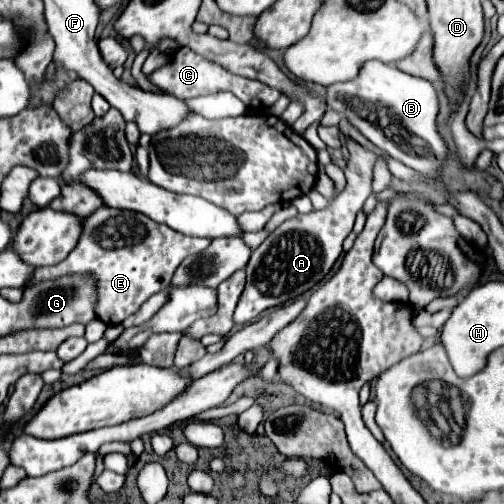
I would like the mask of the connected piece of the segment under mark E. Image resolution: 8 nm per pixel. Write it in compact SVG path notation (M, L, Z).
M103 206L99 210L95 210L91 216L85 218L83 222L83 234L79 244L75 246L75 250L57 266L47 266L47 268L37 268L35 274L29 278L31 282L37 282L39 278L57 278L63 274L71 274L71 272L93 272L95 278L99 280L99 304L97 304L97 316L101 322L115 326L121 324L125 318L129 318L133 312L137 312L141 308L141 304L153 296L155 292L159 292L161 288L165 288L171 278L173 272L177 270L177 266L191 254L201 254L207 246L211 244L211 240L207 238L191 238L179 232L173 232L169 226L165 224L157 224L153 220L149 220L149 216L141 216L139 212L119 212L117 208L109 208Z

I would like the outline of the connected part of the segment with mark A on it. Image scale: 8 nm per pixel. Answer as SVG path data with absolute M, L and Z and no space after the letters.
M347 140L349 148L349 160L345 168L347 186L345 190L335 196L327 208L313 210L309 214L299 214L287 222L283 222L277 230L273 230L267 240L253 250L253 256L245 268L247 272L247 284L239 298L239 304L235 308L235 324L245 326L251 324L261 312L273 306L281 306L283 302L289 302L303 292L311 290L317 282L321 282L335 260L343 252L343 240L353 230L353 222L357 212L363 208L363 202L371 194L371 180L373 180L373 164L375 156L367 152L363 146L359 146L353 140Z

